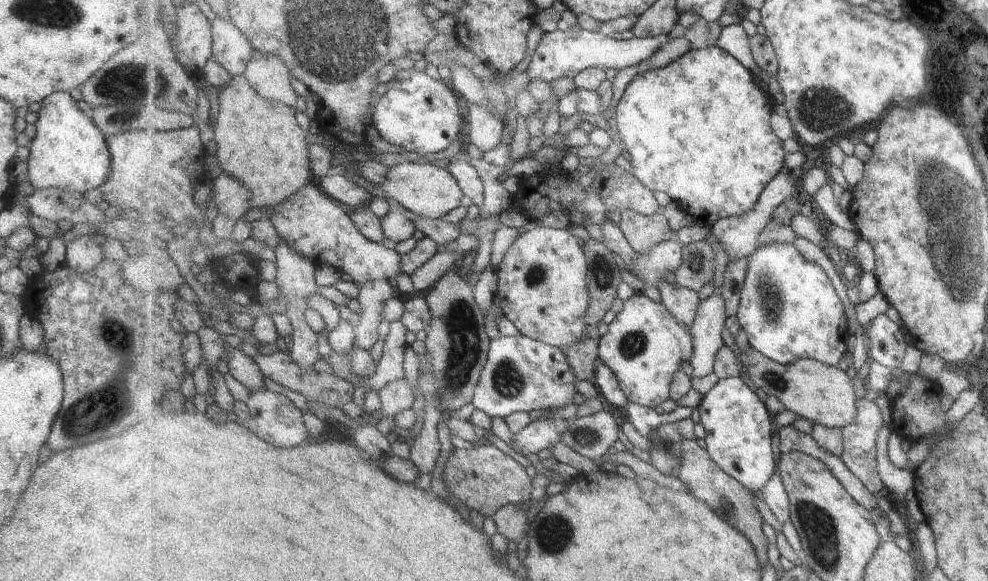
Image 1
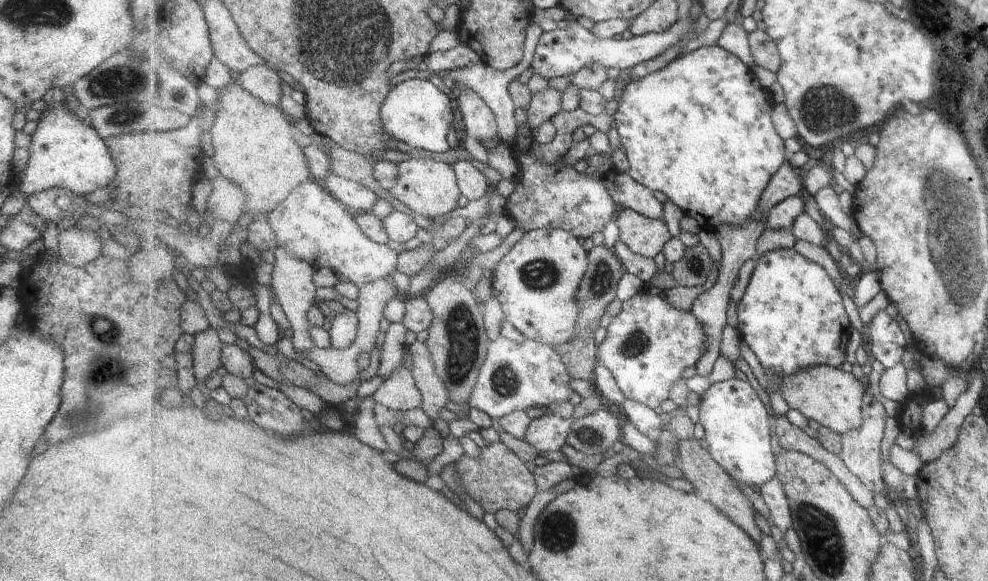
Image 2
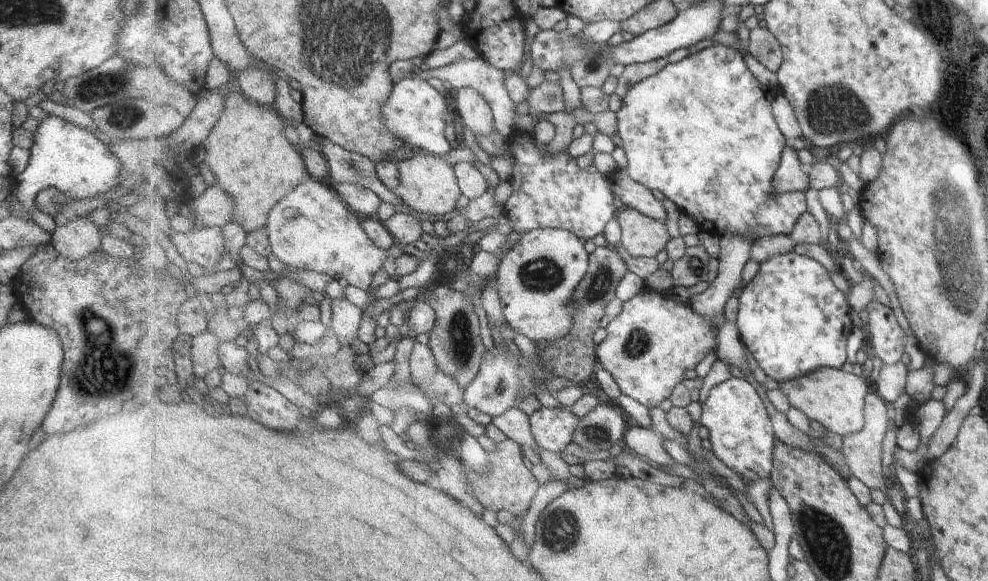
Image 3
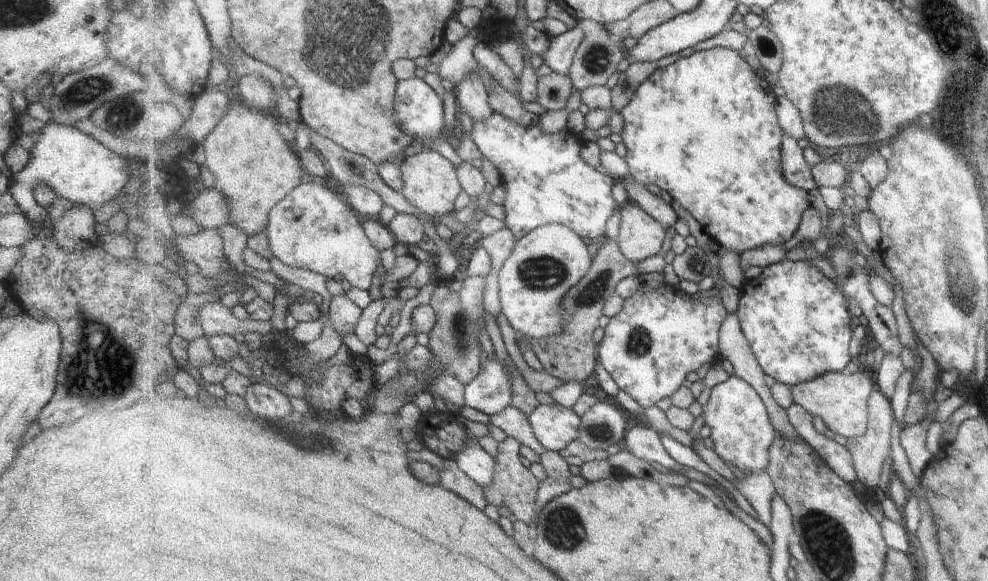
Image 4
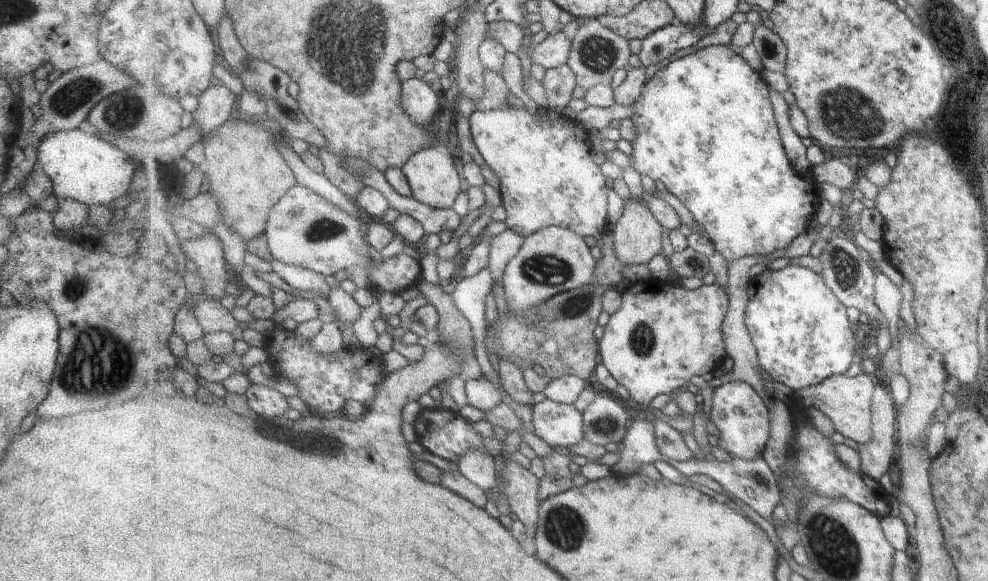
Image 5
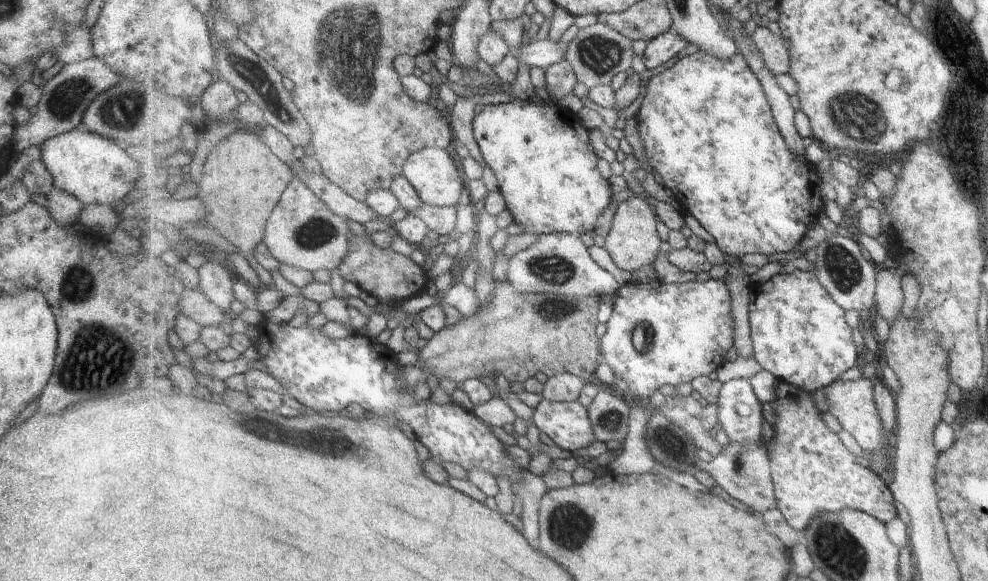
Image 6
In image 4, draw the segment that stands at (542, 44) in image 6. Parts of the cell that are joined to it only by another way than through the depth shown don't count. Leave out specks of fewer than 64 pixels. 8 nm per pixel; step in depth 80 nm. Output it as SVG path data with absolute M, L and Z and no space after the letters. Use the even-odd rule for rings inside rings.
M577 27L566 33L551 38L551 48L545 54L544 64L552 71L563 76L569 76L569 70L574 62L578 46L583 42L585 34Z

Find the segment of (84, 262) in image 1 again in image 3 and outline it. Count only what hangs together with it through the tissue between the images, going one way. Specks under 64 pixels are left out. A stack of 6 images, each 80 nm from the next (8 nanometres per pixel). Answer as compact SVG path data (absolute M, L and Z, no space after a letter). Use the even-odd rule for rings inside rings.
M71 214L66 223L53 228L48 242L63 258L79 260L100 248L100 235L93 221Z

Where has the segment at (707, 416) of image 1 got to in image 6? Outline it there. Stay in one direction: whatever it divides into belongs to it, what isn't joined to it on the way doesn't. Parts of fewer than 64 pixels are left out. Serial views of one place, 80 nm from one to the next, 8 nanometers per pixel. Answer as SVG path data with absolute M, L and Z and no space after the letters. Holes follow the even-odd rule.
M748 379L731 380L723 384L719 396L718 423L733 443L745 445L763 440L764 404L759 402Z

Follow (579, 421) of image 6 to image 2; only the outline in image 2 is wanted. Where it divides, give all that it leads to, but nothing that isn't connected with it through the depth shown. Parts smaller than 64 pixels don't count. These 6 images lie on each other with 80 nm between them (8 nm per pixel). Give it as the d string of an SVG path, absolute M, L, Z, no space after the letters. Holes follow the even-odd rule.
M548 412L537 419L532 419L525 441L533 445L538 452L560 450L568 444L573 421L573 417L564 418L557 413Z

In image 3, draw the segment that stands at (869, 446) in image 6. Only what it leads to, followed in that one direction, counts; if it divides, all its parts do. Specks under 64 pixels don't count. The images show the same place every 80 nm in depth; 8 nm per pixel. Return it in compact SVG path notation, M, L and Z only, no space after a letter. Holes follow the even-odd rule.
M821 368L805 374L803 378L780 382L779 388L787 396L791 407L802 411L810 421L821 422L825 428L843 438L864 429L866 398L874 390L867 376L856 376L835 368Z

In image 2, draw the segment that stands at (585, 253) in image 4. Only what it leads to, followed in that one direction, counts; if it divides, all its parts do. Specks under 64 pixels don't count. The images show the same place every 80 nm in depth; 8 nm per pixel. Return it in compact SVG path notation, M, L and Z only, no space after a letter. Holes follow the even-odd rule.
M553 227L527 231L495 267L494 292L506 321L528 340L545 345L573 340L580 325L581 282L589 267L588 252L571 232Z

